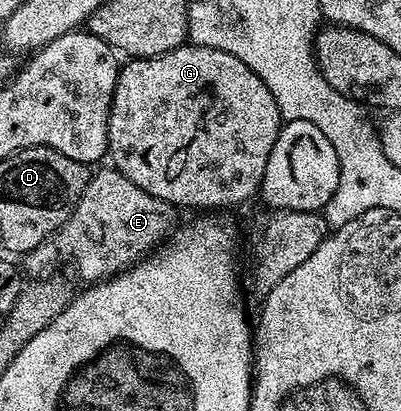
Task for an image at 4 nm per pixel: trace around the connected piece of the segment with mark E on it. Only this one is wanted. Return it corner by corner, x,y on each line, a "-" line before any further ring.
107,167
101,172
93,171
89,175
86,190
82,190
67,222
51,238
23,257
25,269
28,267
32,272
44,272
59,256
69,256
76,263
77,274
88,280
84,282
99,282
143,260
169,235
168,227
172,224
173,209
163,200
154,198
146,194
146,190
134,186
134,182
130,182
130,178
116,171
115,167

